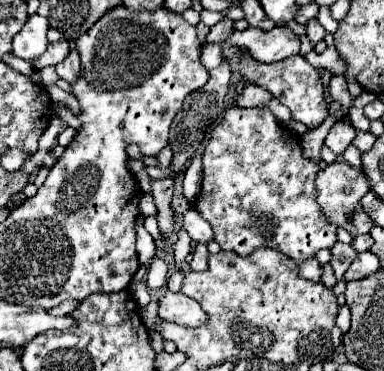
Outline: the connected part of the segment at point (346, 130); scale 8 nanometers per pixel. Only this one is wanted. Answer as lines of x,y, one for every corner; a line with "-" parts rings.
341,118
341,120
337,120
337,122
331,126
331,130
329,130
327,138
325,138
325,144
327,144
335,154
341,154
341,152
353,142
355,134
357,134
357,130
353,128
353,124
351,124
347,118

